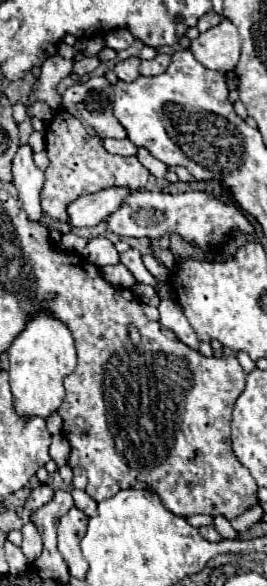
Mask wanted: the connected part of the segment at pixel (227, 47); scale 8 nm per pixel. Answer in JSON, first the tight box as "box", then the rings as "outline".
{"box":[190,19,242,73],"outline":[[[222,19],[216,27],[200,33],[200,37],[190,43],[190,51],[204,67],[228,73],[240,59],[240,45],[242,39],[236,25],[228,19]]]}

